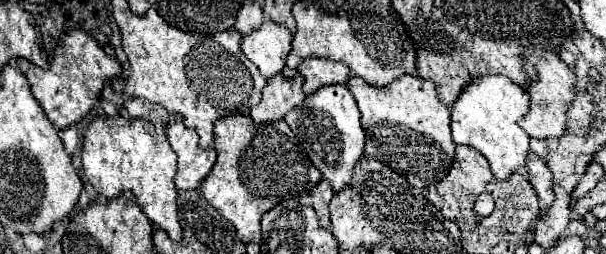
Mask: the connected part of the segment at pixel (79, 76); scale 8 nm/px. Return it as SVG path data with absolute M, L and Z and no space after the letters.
M73 29L63 35L59 47L53 53L51 69L45 71L31 61L17 59L17 67L27 77L35 99L41 103L45 115L57 129L65 129L69 125L79 123L85 115L91 113L95 103L101 97L105 83L117 79L121 75L119 61L111 59L85 31Z

